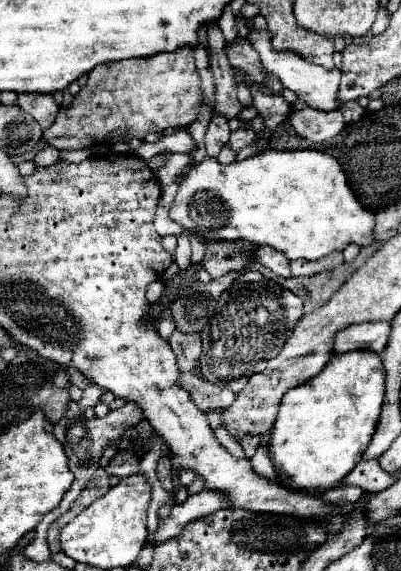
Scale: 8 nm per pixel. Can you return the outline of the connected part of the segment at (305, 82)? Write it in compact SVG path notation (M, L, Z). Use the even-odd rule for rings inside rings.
M239 16L241 22L245 22L249 26L249 34L247 34L247 40L251 42L251 46L259 52L261 56L261 64L265 66L267 72L275 74L285 88L293 90L297 96L301 96L307 106L311 108L317 108L317 110L335 110L337 108L337 90L339 90L339 70L325 70L323 66L317 66L305 58L301 58L299 54L291 52L291 50L283 50L283 52L277 52L271 48L271 36L269 36L269 30L257 30L253 26L253 20L251 18L243 18Z

